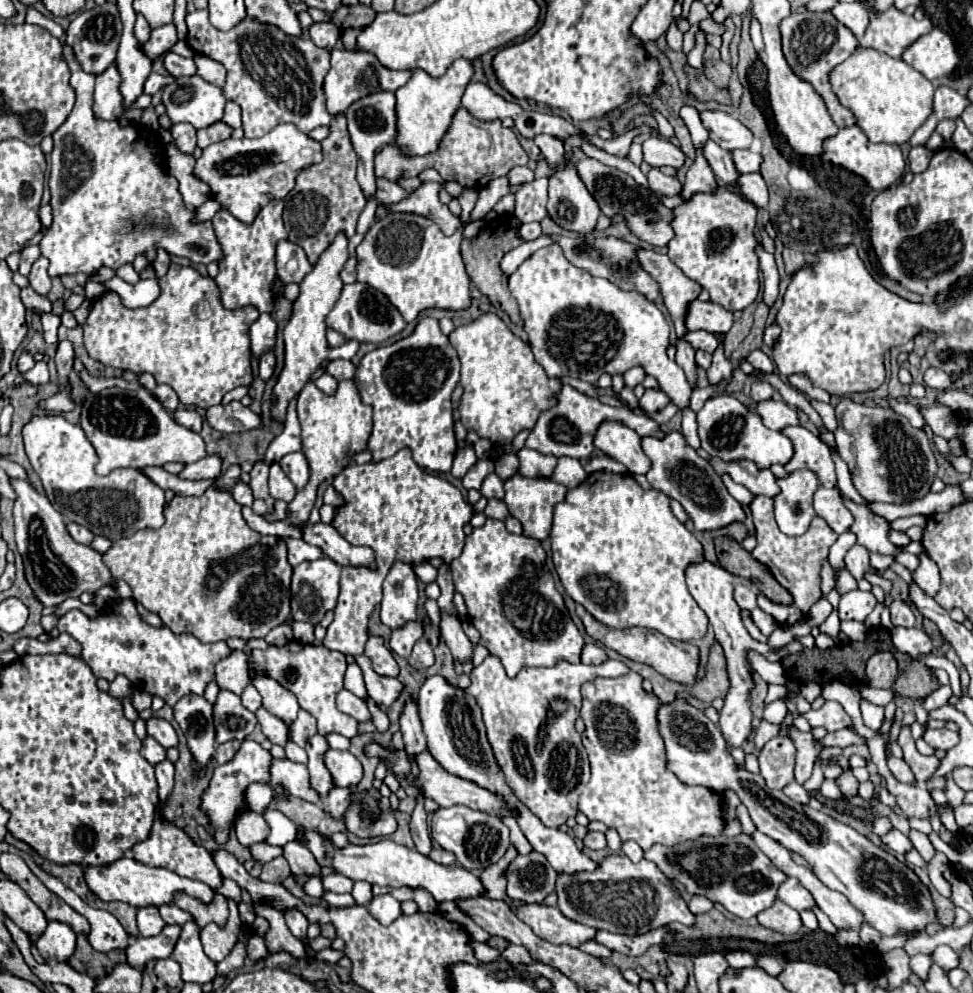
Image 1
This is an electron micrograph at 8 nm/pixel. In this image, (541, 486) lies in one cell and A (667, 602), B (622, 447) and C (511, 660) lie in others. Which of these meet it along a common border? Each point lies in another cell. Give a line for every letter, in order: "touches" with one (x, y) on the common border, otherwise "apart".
A: touches (553, 511)
B: apart
C: touches (532, 537)

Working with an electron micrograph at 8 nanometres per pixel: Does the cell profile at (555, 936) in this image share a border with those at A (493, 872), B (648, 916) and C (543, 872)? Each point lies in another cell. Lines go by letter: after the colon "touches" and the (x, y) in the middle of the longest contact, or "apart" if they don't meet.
A: touches (518, 905)
B: touches (575, 921)
C: touches (533, 902)

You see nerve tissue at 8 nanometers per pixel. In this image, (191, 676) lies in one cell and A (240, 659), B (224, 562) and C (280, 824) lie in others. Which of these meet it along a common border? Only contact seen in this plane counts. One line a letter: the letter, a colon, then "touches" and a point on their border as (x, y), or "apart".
A: touches (220, 661)
B: touches (192, 634)
C: apart

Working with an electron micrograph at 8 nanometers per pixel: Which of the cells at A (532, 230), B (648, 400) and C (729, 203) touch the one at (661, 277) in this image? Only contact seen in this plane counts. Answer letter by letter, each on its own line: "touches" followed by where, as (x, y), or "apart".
A: apart
B: apart
C: touches (683, 272)

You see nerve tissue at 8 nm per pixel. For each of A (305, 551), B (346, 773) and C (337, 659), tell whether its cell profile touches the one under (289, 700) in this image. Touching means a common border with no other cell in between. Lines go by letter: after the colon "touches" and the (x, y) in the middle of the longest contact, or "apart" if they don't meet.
A: apart
B: apart
C: touches (279, 683)

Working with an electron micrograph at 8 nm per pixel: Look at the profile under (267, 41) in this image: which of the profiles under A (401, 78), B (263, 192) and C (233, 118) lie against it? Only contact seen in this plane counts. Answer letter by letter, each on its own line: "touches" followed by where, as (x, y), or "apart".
A: touches (324, 95)
B: touches (275, 127)
C: touches (240, 110)

